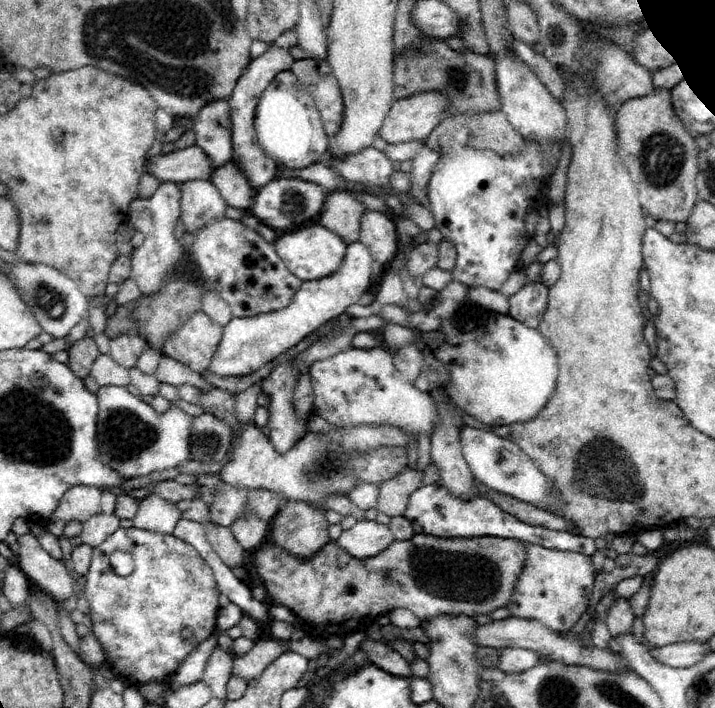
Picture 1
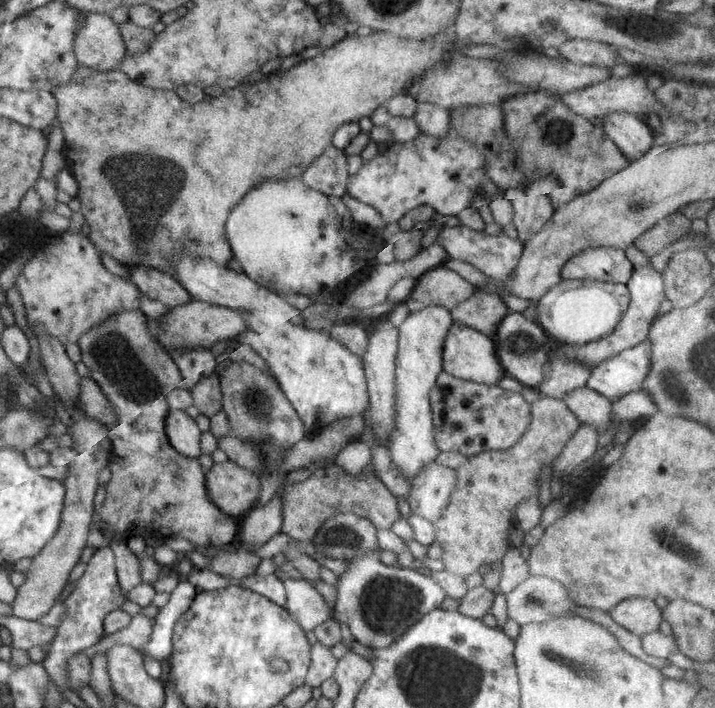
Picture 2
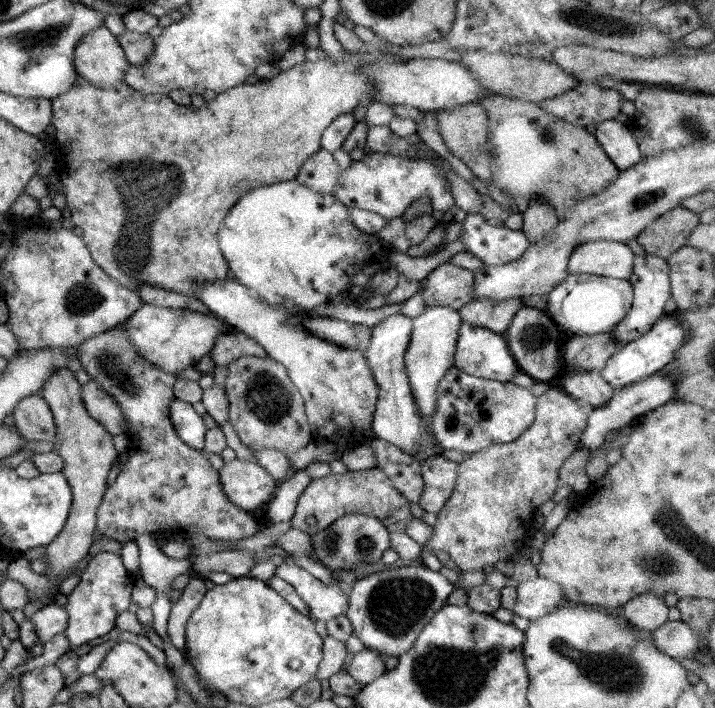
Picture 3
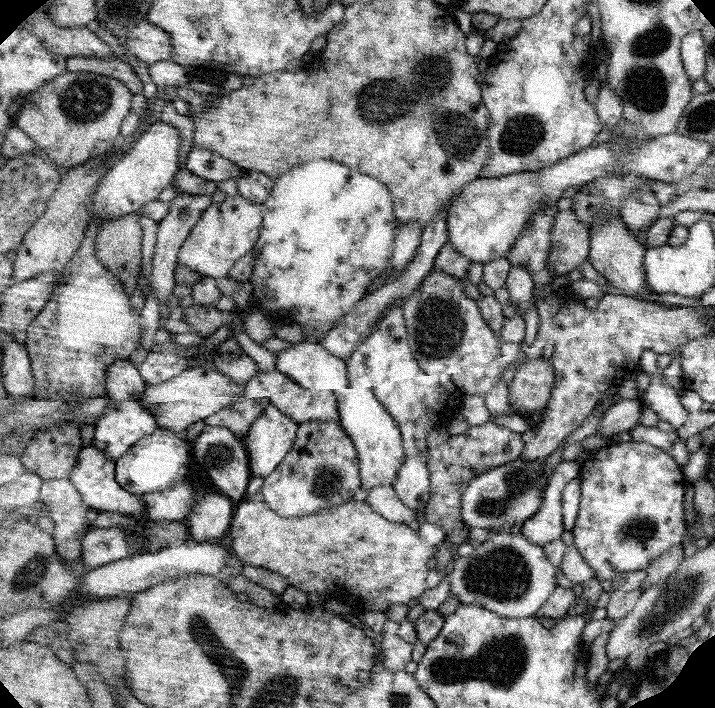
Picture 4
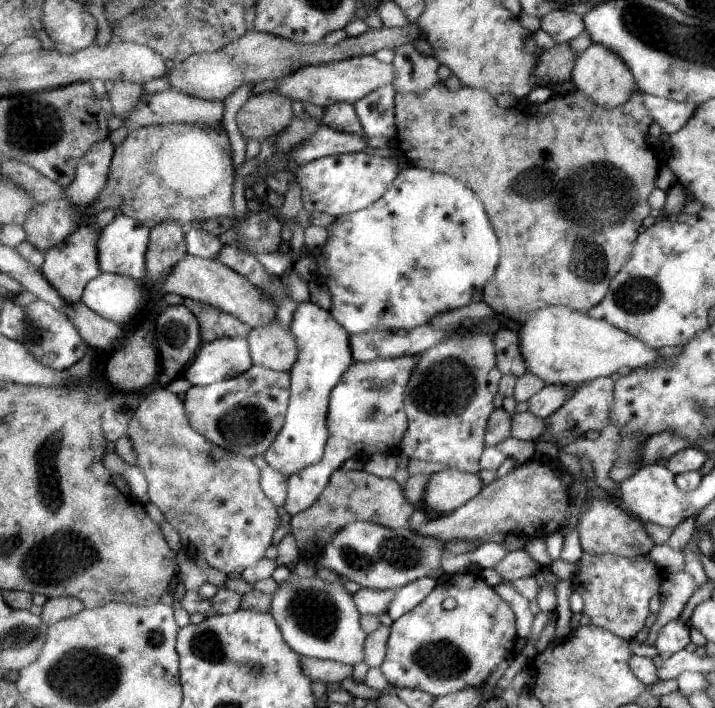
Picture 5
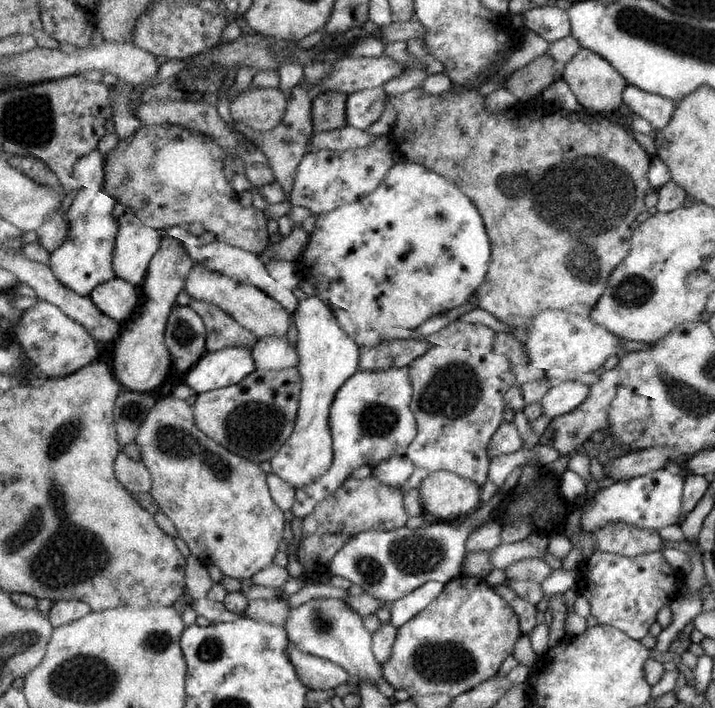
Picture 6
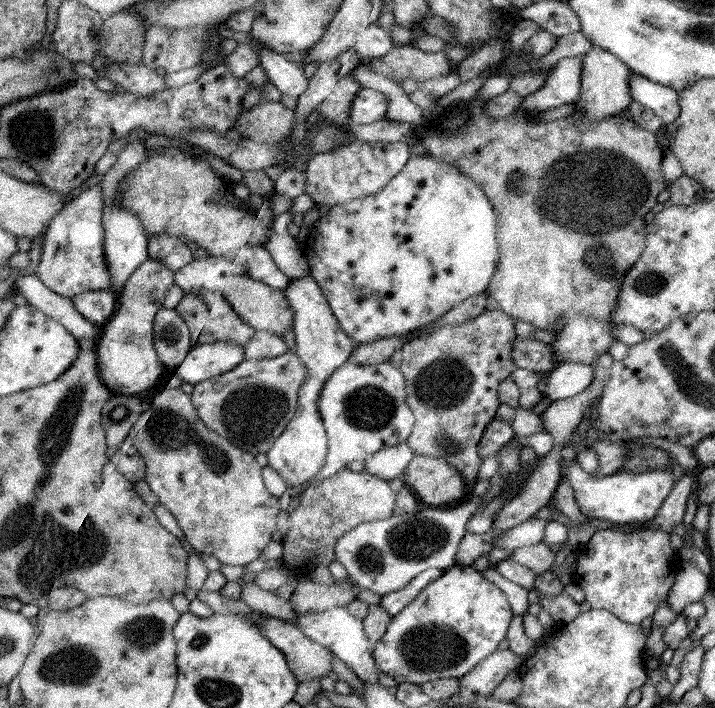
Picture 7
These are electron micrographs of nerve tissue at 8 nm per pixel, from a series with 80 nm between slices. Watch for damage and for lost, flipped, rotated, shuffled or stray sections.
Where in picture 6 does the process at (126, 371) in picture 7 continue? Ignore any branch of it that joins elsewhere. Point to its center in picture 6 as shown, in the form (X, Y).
(143, 363)

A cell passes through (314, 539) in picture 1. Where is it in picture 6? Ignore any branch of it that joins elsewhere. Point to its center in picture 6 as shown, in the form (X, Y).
(448, 496)

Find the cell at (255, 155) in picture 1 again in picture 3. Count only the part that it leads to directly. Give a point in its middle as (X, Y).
(649, 276)

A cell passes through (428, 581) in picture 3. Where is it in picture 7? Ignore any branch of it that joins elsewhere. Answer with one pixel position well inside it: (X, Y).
(346, 635)

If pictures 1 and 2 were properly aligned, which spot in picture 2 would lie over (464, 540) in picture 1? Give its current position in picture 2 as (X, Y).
(149, 343)

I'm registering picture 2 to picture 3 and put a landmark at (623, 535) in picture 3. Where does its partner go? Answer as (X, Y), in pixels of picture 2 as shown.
(616, 539)

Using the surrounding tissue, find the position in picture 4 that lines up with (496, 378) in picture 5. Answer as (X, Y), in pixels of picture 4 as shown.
(467, 285)

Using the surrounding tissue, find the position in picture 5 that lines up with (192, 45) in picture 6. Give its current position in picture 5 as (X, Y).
(200, 48)

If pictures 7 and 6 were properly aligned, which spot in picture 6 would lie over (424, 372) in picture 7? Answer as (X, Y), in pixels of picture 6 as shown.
(427, 385)

